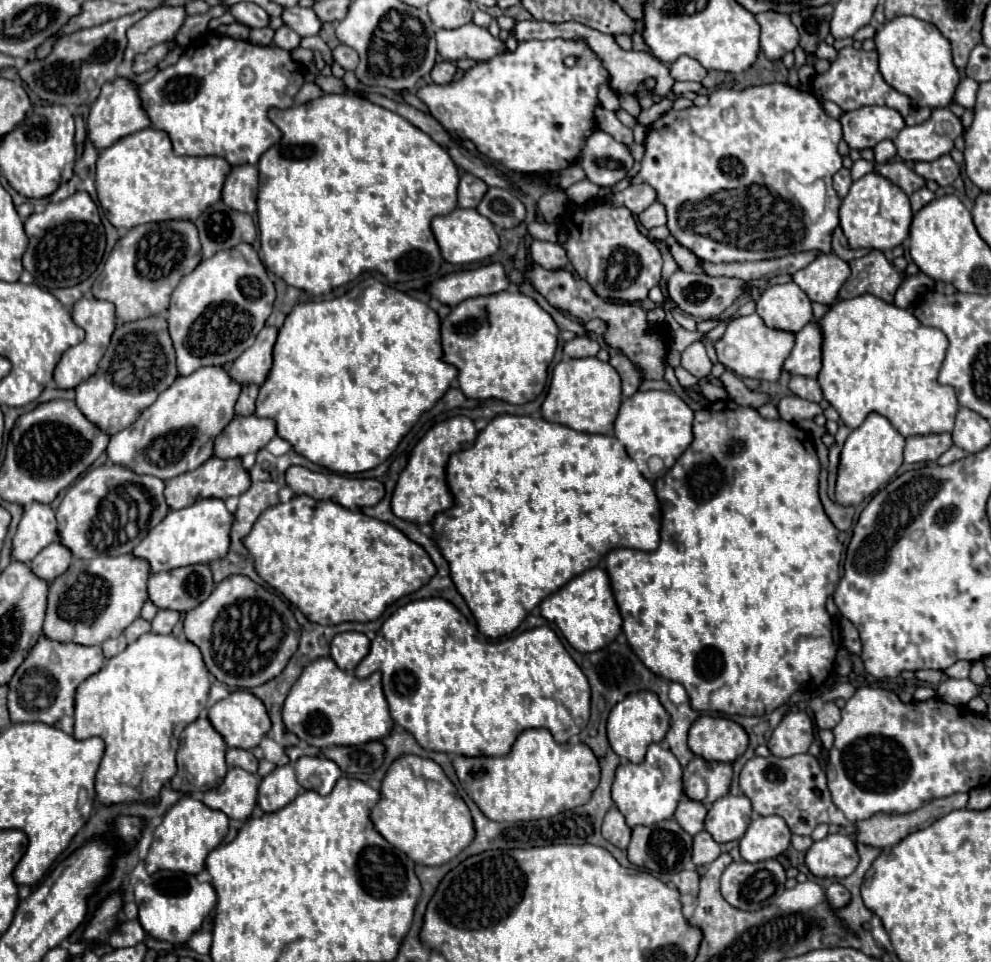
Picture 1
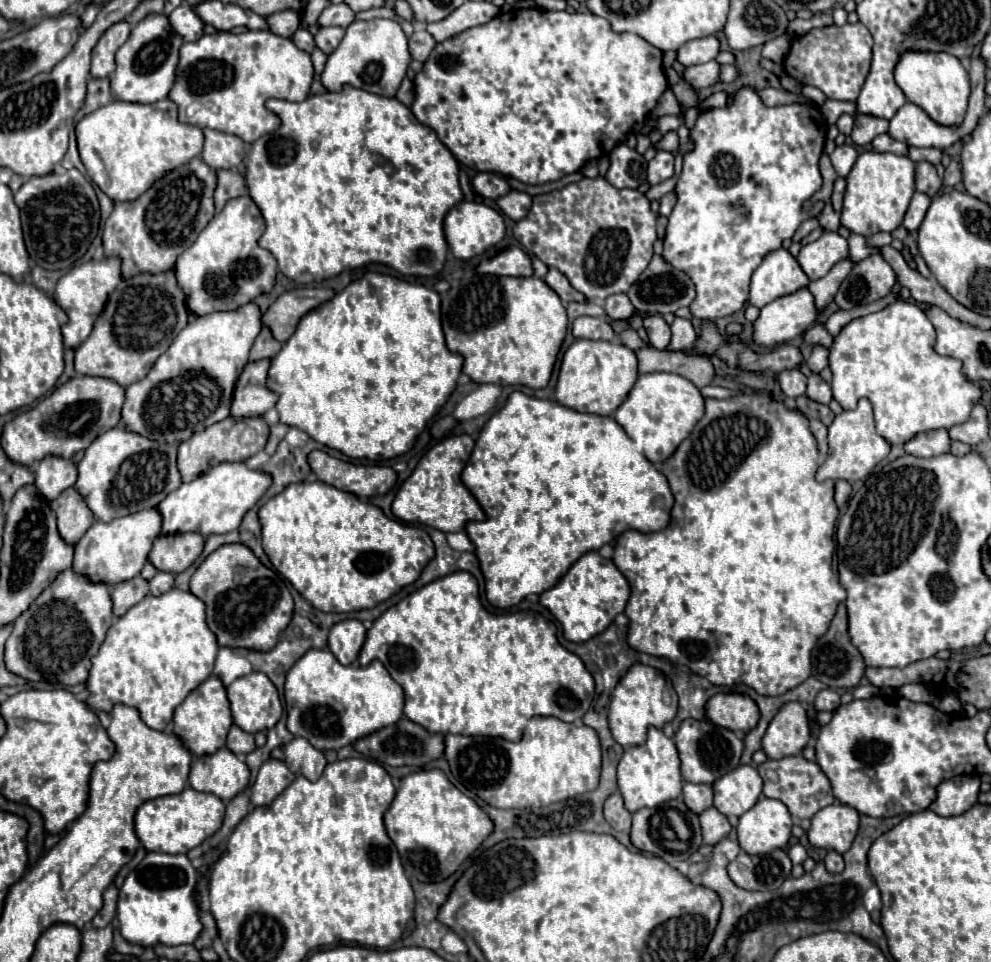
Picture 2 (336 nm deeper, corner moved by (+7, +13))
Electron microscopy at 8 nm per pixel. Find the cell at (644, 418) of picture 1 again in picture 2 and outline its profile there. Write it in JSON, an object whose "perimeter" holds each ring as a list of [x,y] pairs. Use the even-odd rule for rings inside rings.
{"perimeter":[[[652,372],[638,376],[622,406],[614,412],[614,420],[636,442],[650,462],[664,462],[678,444],[692,432],[704,414],[704,398],[700,390],[686,378],[668,372]]]}

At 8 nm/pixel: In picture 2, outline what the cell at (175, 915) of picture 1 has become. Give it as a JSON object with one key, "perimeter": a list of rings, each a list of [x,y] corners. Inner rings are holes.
{"perimeter":[[[148,852],[144,860],[132,870],[118,896],[118,914],[122,936],[140,946],[154,944],[194,944],[202,934],[202,920],[198,902],[194,898],[194,888],[198,882],[196,868],[188,860],[186,854],[164,854],[164,852]]]}

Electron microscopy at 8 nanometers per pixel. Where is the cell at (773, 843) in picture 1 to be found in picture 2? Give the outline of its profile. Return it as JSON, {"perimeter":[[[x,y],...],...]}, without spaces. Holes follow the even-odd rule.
{"perimeter":[[[760,798],[748,812],[740,816],[738,822],[738,844],[748,854],[766,854],[776,848],[786,848],[790,840],[790,828],[792,828],[792,816],[788,808],[780,800],[772,798]]]}

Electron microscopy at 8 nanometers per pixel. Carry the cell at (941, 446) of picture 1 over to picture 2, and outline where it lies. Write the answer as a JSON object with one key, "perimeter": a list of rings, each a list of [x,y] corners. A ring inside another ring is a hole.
{"perimeter":[[[938,428],[938,430],[930,430],[930,432],[920,432],[910,442],[904,444],[904,450],[908,454],[920,456],[920,458],[932,458],[932,456],[946,454],[950,450],[948,430]]]}

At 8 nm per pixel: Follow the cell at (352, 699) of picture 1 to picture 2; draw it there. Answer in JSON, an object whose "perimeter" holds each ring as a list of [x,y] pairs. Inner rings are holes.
{"perimeter":[[[308,650],[286,674],[286,728],[302,736],[318,750],[340,750],[354,740],[368,736],[402,718],[404,692],[386,672],[380,660],[368,666],[342,666],[330,650]]]}

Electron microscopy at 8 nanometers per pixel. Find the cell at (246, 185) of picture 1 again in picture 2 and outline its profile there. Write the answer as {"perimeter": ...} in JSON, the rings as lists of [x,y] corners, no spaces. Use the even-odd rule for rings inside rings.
{"perimeter":[[[204,130],[204,150],[202,160],[214,170],[234,170],[244,160],[244,142],[238,136],[218,132],[218,130]]]}

